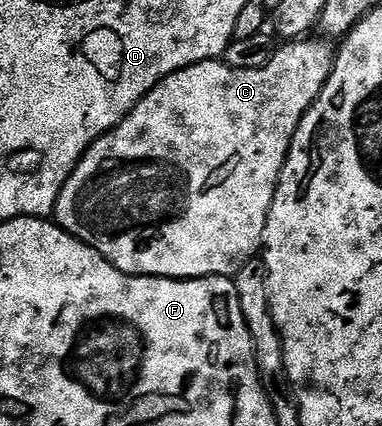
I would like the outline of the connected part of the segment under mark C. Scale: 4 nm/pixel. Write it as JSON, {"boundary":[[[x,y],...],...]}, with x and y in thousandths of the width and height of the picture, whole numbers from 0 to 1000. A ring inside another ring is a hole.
{"boundary":[[[780,89],[741,101],[749,106],[741,113],[736,106],[720,120],[712,146],[702,146],[702,155],[681,155],[681,164],[618,164],[573,136],[537,141],[440,174],[440,183],[416,192],[291,310],[275,310],[215,364],[215,376],[188,399],[178,427],[168,427],[168,446],[157,446],[157,465],[139,495],[147,523],[178,549],[209,559],[209,568],[241,577],[241,587],[259,592],[275,610],[293,615],[293,624],[332,638],[338,648],[437,648],[445,657],[521,657],[526,648],[610,653],[652,610],[668,608],[688,589],[686,561],[702,521],[702,493],[723,455],[749,364],[759,359],[764,324],[874,162],[877,106],[853,89],[812,92]]]}

